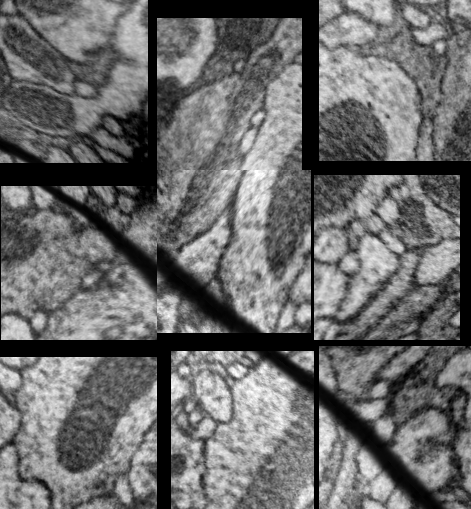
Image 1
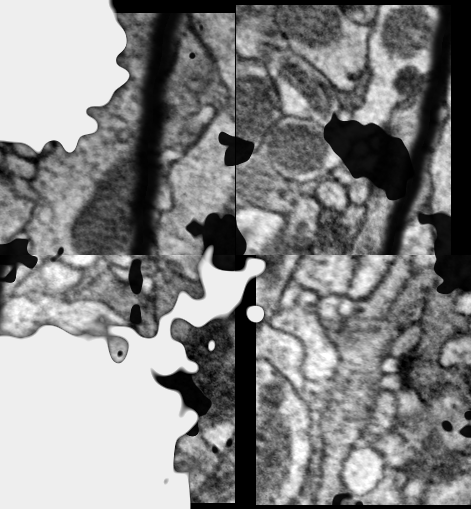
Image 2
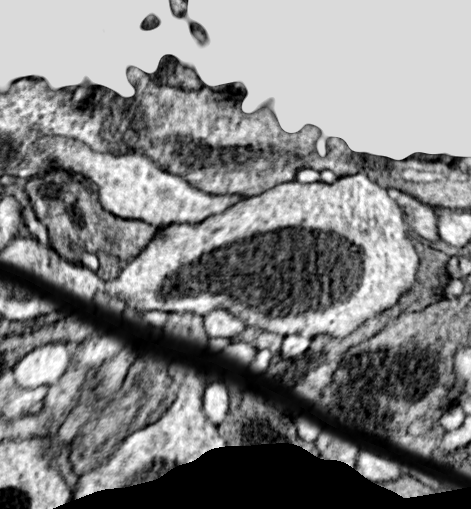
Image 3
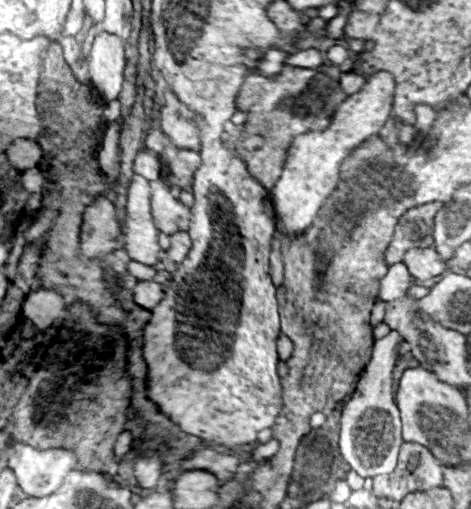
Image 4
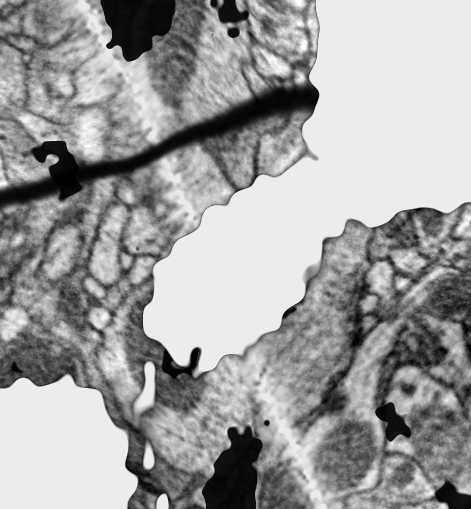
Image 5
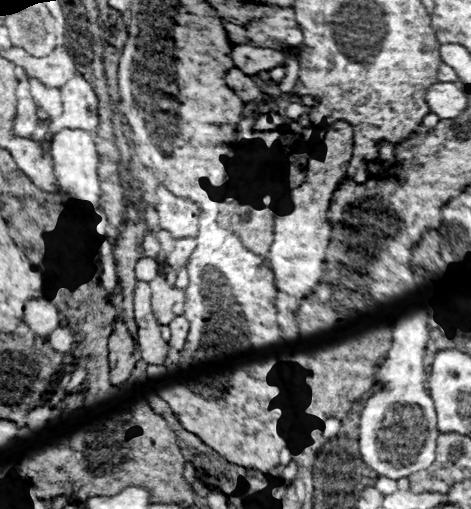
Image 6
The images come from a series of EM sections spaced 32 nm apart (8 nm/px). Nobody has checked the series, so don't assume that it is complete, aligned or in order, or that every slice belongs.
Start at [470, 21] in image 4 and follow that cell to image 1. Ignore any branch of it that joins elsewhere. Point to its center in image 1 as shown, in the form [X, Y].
[88, 407]

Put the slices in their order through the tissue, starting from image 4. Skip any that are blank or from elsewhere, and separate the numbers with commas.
4, 6, 5, 3, 2, 1

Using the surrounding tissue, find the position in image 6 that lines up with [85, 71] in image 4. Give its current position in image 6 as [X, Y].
[47, 174]

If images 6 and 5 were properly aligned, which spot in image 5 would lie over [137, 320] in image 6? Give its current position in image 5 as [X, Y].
[99, 231]

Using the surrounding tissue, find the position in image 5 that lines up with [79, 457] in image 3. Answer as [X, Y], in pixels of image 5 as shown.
[0, 125]

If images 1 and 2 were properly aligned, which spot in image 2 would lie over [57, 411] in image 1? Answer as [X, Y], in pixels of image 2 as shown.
[73, 200]

